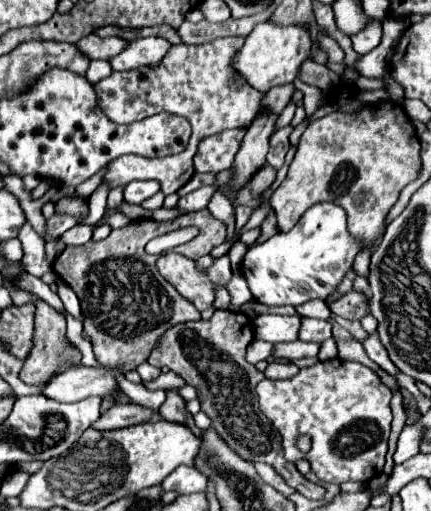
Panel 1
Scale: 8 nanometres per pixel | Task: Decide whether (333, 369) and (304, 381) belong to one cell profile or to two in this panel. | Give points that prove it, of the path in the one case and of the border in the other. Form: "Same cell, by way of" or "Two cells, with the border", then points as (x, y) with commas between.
Same cell, by way of (320, 379)

